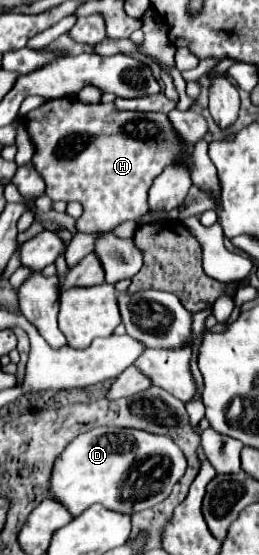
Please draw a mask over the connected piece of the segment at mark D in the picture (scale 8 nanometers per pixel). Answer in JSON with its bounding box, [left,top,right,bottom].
[51,427,185,517]

